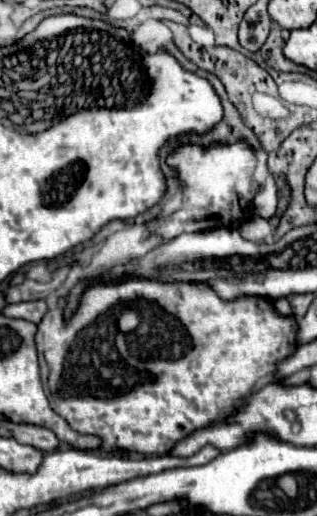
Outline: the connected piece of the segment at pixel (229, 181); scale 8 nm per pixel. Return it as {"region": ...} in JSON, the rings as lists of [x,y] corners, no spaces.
{"region":[[[245,139],[233,143],[211,143],[207,147],[185,143],[169,153],[167,165],[179,179],[183,205],[171,213],[171,217],[159,217],[151,223],[151,233],[159,237],[161,243],[169,243],[181,233],[239,227],[259,191],[259,183],[255,179],[257,155]]]}

